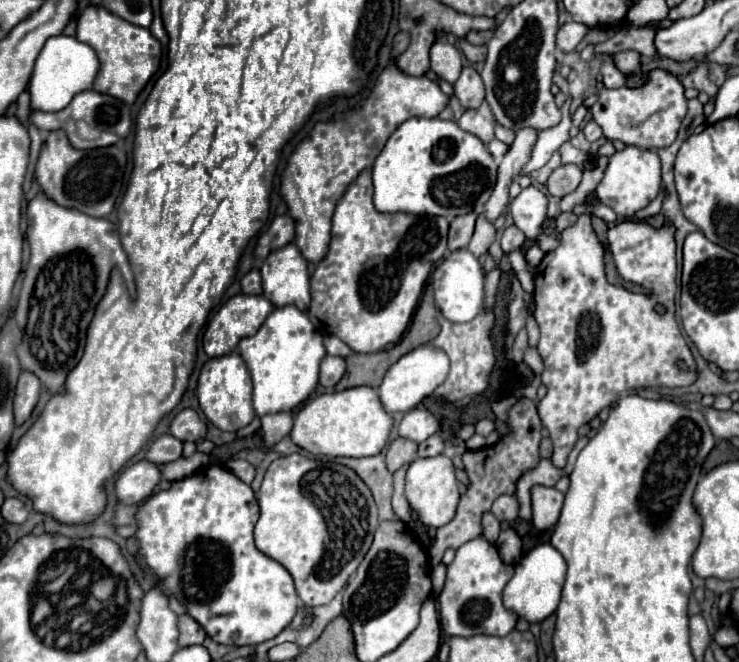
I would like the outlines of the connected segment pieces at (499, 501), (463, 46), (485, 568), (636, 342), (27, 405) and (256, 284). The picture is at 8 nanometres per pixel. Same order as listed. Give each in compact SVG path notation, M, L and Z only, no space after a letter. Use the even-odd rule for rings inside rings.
M508 494L498 496L498 498L494 500L494 504L492 504L492 514L494 514L500 522L502 522L502 520L508 520L508 522L516 520L516 518L518 518L518 500L516 500L516 496L508 496Z
M462 40L462 42L460 42L460 50L464 52L464 56L466 56L472 64L486 58L486 46L474 46L474 44L470 44L468 40Z
M478 536L456 550L456 558L448 566L446 584L438 594L438 610L440 624L446 636L476 636L476 634L492 634L506 636L514 626L518 616L504 608L502 592L508 580L514 576L514 566L502 562L494 544L490 544L484 536Z
M582 214L574 226L562 232L562 244L554 252L548 252L544 256L534 274L534 318L540 326L538 352L544 360L542 384L548 388L548 394L538 402L538 416L542 420L542 426L550 432L550 440L554 444L552 462L556 468L566 466L566 458L578 440L578 428L596 418L616 398L626 396L630 388L680 388L690 386L696 380L696 362L686 340L682 338L675 318L678 270L674 228L666 224L664 228L656 230L644 222L626 220L608 230L608 250L614 258L614 266L626 284L642 288L642 292L638 290L638 294L620 294L628 290L624 286L612 286L608 282L604 270L604 250L606 248L600 244L592 230L590 216ZM678 360L682 360L688 370L682 370L678 366Z
M28 370L20 372L18 378L18 386L16 386L16 398L14 398L14 418L16 424L22 424L34 410L36 402L38 402L38 394L40 394L40 380L38 376L34 376Z
M252 268L244 278L242 278L242 290L246 294L262 294L262 282L260 282L260 272Z

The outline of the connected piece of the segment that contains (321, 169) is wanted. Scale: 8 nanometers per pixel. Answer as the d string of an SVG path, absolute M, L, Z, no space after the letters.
M401 31L394 37L391 60L378 76L370 98L358 112L350 110L342 118L316 124L310 136L300 142L300 146L290 156L288 168L282 178L282 196L288 202L290 216L294 216L296 220L294 244L310 262L318 262L326 254L330 242L332 212L336 208L338 196L346 192L346 188L364 168L370 168L374 164L390 134L408 118L434 118L448 106L450 96L444 94L434 80L428 80L426 76L408 76L394 66L393 60L407 49L409 43L410 37L406 32Z

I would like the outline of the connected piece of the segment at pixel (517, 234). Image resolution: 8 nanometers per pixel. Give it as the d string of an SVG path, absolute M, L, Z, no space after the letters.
M510 226L504 230L502 234L502 250L504 254L510 254L512 250L522 250L526 244L526 236L522 230L518 230L516 226Z

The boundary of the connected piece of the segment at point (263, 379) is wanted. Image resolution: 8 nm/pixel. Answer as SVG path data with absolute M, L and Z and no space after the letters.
M292 304L276 308L254 336L242 338L238 352L252 374L254 408L258 416L272 412L292 412L302 402L306 402L318 386L320 362L326 356L322 334L314 328L306 312Z

